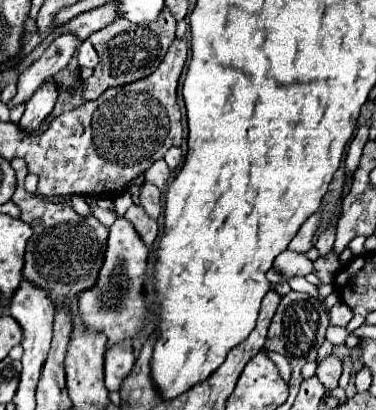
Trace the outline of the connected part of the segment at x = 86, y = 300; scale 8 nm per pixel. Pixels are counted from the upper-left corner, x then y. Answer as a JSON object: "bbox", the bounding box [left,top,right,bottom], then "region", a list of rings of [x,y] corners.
{"bbox":[79,214,149,344],"region":[[[117,214],[111,230],[105,252],[105,262],[99,272],[95,288],[83,292],[79,296],[79,316],[89,330],[101,330],[109,338],[109,344],[133,340],[133,336],[141,330],[147,308],[143,300],[143,280],[147,270],[147,254],[149,248],[137,234],[135,226]]]}

